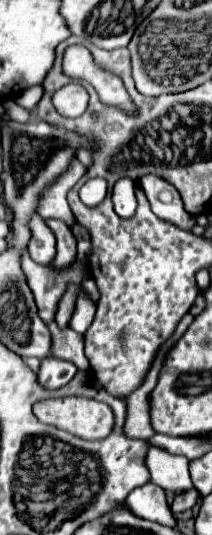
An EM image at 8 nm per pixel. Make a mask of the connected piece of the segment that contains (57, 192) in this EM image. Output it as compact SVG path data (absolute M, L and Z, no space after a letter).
M75 157L71 159L67 171L63 175L59 175L53 183L49 183L49 187L43 189L39 201L37 201L37 213L43 219L61 219L65 221L69 227L75 223L75 217L69 209L67 203L67 193L73 189L73 185L83 177L85 173L85 165Z

